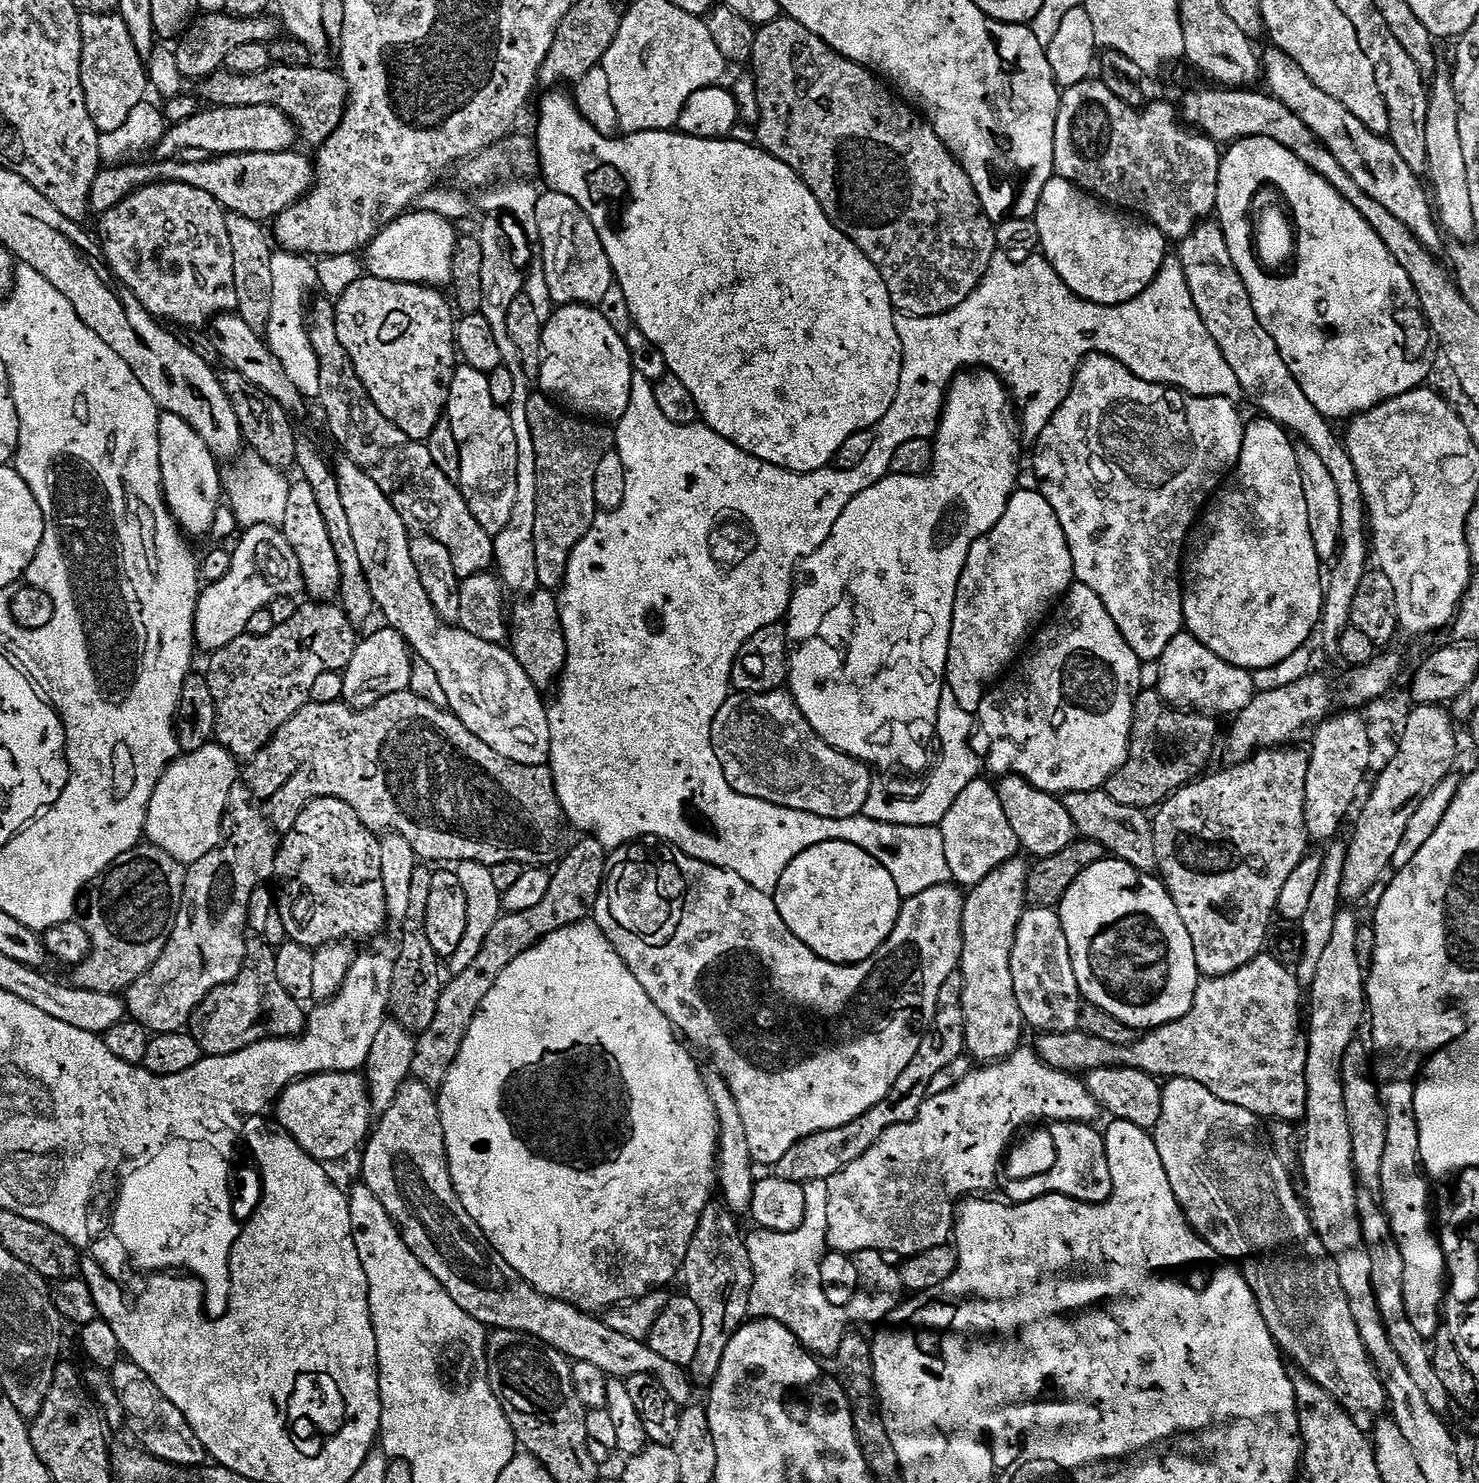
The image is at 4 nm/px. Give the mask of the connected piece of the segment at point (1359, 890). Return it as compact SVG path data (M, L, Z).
M1417 704L1409 711L1406 730L1403 730L1395 742L1397 753L1388 765L1379 769L1380 777L1377 778L1376 785L1373 786L1372 793L1369 794L1368 801L1365 802L1364 809L1361 810L1360 817L1352 828L1352 840L1347 841L1348 853L1340 887L1341 901L1360 900L1380 879L1381 881L1385 879L1384 871L1392 868L1394 853L1398 851L1402 837L1406 835L1406 826L1410 826L1410 818L1414 818L1414 810L1418 810L1418 806L1427 798L1430 790L1438 786L1438 782L1453 775L1452 763L1456 760L1455 726L1457 727L1451 711L1439 704Z

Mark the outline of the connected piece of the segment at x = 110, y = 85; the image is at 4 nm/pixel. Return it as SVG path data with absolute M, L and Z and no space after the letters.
M86 13L80 17L82 30L82 90L86 94L86 110L90 110L90 118L99 132L118 130L126 118L134 110L134 106L145 103L149 95L148 70L145 57L138 54L134 46L134 38L130 38L130 30L119 14Z

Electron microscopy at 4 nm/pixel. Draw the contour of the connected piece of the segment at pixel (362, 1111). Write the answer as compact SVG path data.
M319 1072L317 1076L305 1076L293 1080L274 1104L275 1123L306 1150L314 1159L321 1162L344 1160L352 1151L359 1149L367 1141L374 1124L372 1100L368 1097L368 1082L360 1072Z

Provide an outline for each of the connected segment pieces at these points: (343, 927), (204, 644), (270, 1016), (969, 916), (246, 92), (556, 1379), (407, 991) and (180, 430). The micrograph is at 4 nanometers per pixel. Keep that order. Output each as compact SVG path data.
M338 798L312 800L298 814L298 822L286 834L280 853L276 859L275 879L280 880L278 888L278 907L282 914L282 926L286 926L289 940L313 950L335 940L357 938L356 936L381 935L384 923L390 917L386 906L386 890L382 886L382 854L380 836L371 832L367 826L350 810L346 802Z
M255 525L243 529L242 535L244 537L237 542L236 548L231 549L232 561L226 578L207 585L196 602L196 643L208 654L245 635L250 618L276 598L299 597L304 592L304 575L298 554L294 554L294 546L290 546L286 534L279 527Z
M262 938L248 942L248 953L234 982L218 986L194 1010L190 1031L205 1056L225 1056L257 1044L260 1040L295 1038L304 1031L306 1012L301 1001L290 998L278 983L274 970L276 949Z
M1020 858L1006 861L998 870L986 874L967 893L962 914L962 954L958 975L964 1015L964 1047L976 1062L1004 1060L1021 1047L1026 1033L1024 1015L1014 998L1014 978L1010 974L1010 954L1014 934L1026 907L1029 865Z
M280 64L262 70L262 74L233 74L221 70L199 81L198 96L205 105L213 108L238 106L274 106L296 123L296 131L308 144L325 144L338 130L348 108L348 84L339 71L327 72L324 68L295 68Z
M496 1330L488 1338L488 1381L490 1390L498 1398L506 1418L516 1435L517 1445L524 1450L532 1450L536 1444L536 1424L576 1424L583 1425L586 1409L578 1390L574 1390L572 1378L573 1361L564 1356L554 1346L546 1346L533 1336L510 1330Z
M418 866L414 870L414 878L410 878L410 906L406 909L406 918L402 922L404 933L398 939L394 978L388 999L391 1019L413 1034L425 1032L434 1022L438 999L441 998L445 985L442 958L434 950L426 933L426 906L430 903L432 874L431 867Z
M160 413L158 438L164 501L172 517L189 537L204 536L207 532L209 535L216 522L216 509L222 504L222 468L218 457L202 442L198 430L194 430L190 422L182 422L178 414Z

